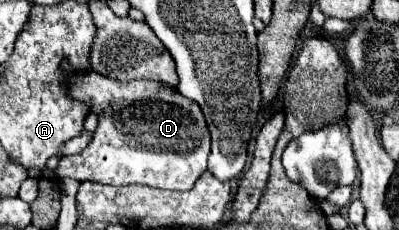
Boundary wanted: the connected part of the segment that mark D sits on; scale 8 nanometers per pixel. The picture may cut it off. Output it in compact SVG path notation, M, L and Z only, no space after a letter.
M95 71L87 73L73 73L69 75L67 83L67 95L71 99L77 99L85 103L91 113L99 117L99 125L93 133L91 143L79 153L71 157L61 157L59 167L55 169L57 177L71 177L77 181L95 181L105 185L131 185L141 183L157 189L169 189L169 191L187 191L195 185L199 175L207 169L207 157L211 153L211 139L209 129L205 123L205 117L199 109L199 105L191 99L185 99L179 95L177 89L169 85L161 85L157 81L129 81L121 83L109 77L103 77Z

